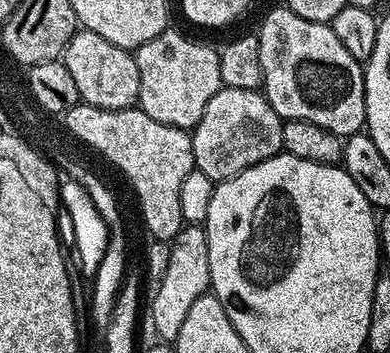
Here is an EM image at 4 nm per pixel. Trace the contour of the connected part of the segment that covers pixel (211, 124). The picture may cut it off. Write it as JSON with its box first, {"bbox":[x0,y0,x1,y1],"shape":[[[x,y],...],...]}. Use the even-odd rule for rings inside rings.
{"bbox":[192,87,283,183],"shape":[[[223,87],[204,109],[200,123],[192,130],[194,168],[210,183],[227,181],[261,161],[283,152],[283,118],[257,89]]]}

